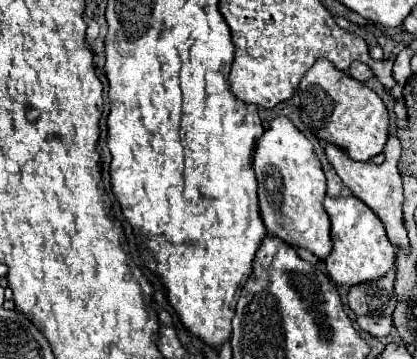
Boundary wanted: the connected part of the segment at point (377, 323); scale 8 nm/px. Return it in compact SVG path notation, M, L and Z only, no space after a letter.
M363 315L363 317L357 317L357 323L363 331L371 333L373 337L385 337L389 335L391 327L393 327L393 321L391 317L369 317L369 315Z

